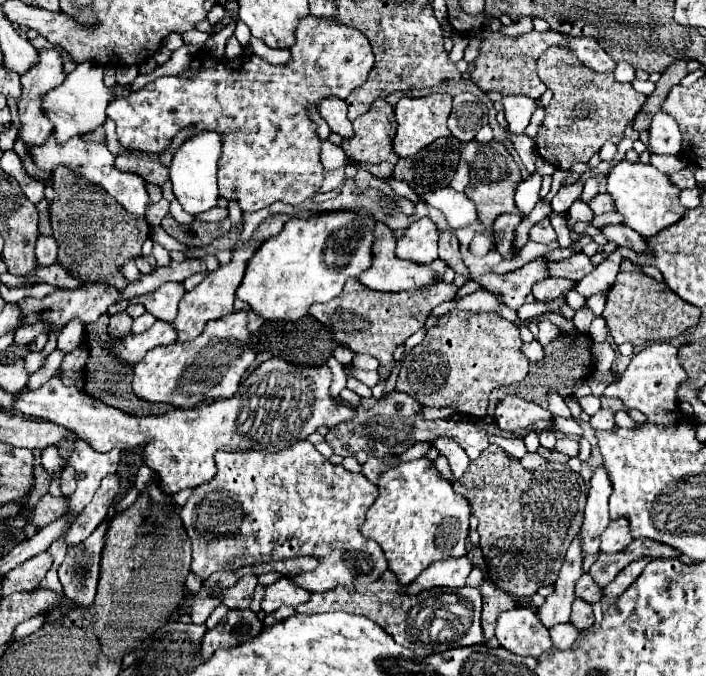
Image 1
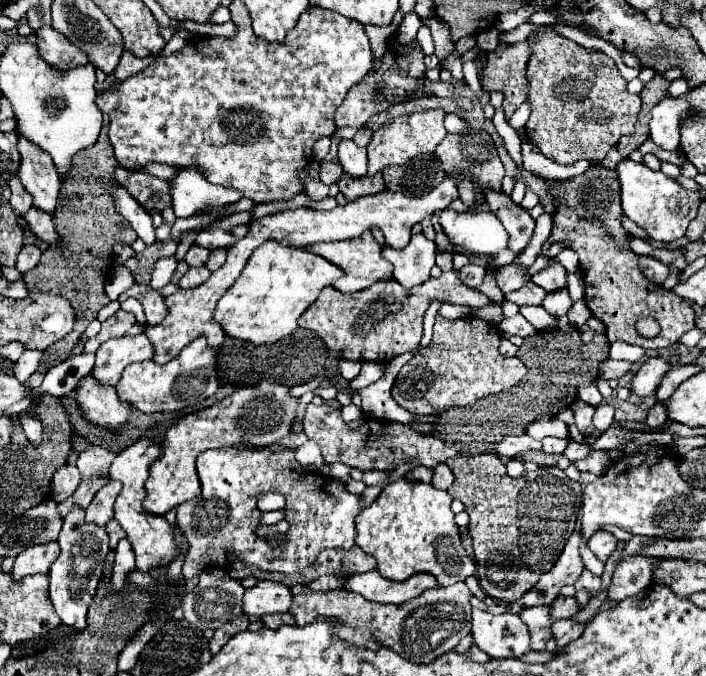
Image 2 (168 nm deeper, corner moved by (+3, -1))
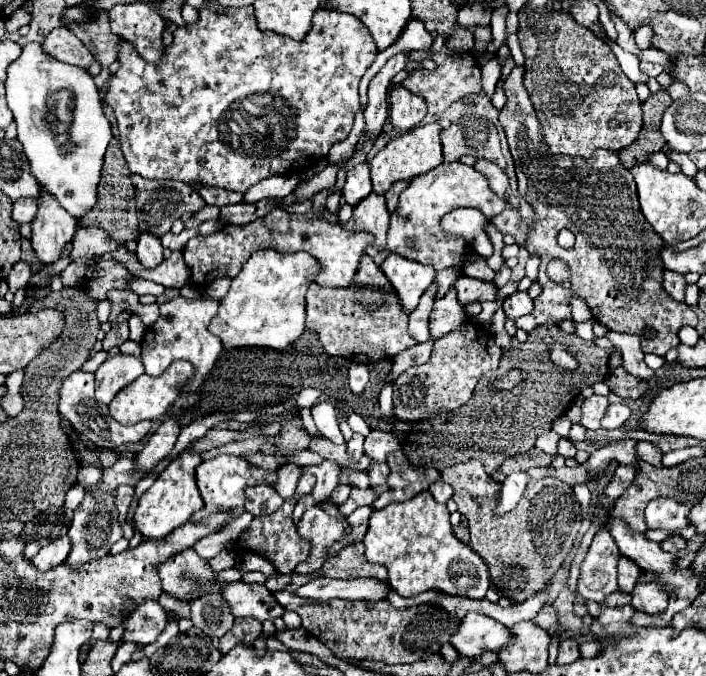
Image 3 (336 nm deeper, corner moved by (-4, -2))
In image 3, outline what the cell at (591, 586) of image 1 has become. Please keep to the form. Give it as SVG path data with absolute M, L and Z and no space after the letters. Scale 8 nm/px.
M545 606L537 614L537 618L533 618L533 622L545 630L551 630L551 626L559 624L559 612L555 610L555 606Z

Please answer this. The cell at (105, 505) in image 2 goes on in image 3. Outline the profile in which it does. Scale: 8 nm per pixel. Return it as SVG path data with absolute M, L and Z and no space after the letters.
M117 486L115 490L115 506L117 506L117 512L119 512L119 522L123 524L125 522L125 516L127 516L127 506L131 504L131 498L135 494L135 488L133 486Z

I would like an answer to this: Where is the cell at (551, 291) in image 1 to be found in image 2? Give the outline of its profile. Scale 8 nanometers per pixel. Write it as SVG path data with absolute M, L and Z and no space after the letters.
M532 281L526 283L524 287L520 287L520 289L512 291L512 293L508 293L508 295L504 295L506 301L516 303L518 307L522 307L522 305L542 305L544 297L546 297L544 289L538 287L538 285L534 285Z

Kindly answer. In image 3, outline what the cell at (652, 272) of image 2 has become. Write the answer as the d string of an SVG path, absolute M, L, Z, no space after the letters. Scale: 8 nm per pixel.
M665 270L665 274L663 274L663 286L665 286L665 292L671 294L671 298L675 298L679 302L685 298L685 278L681 274Z

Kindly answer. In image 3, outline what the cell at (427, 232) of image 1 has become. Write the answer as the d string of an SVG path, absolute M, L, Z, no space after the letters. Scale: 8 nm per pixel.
M389 254L381 270L397 290L405 312L417 308L421 294L435 280L435 270L431 266L421 266L421 262L401 258L401 254Z

